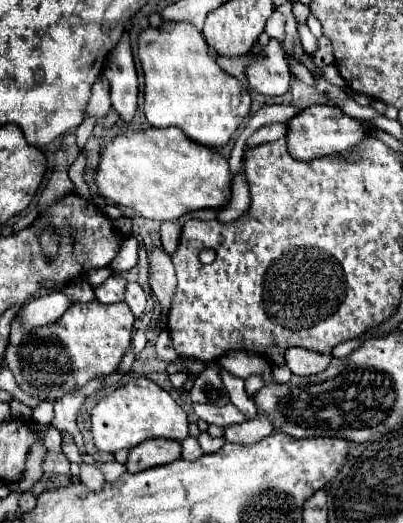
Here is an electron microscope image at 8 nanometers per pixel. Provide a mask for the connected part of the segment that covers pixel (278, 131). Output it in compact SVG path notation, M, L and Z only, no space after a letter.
M267 123L267 125L259 127L259 129L245 141L243 157L245 157L245 153L247 153L249 149L259 147L259 145L263 145L263 143L273 143L273 141L285 137L285 135L287 135L287 125L285 125L285 123Z

